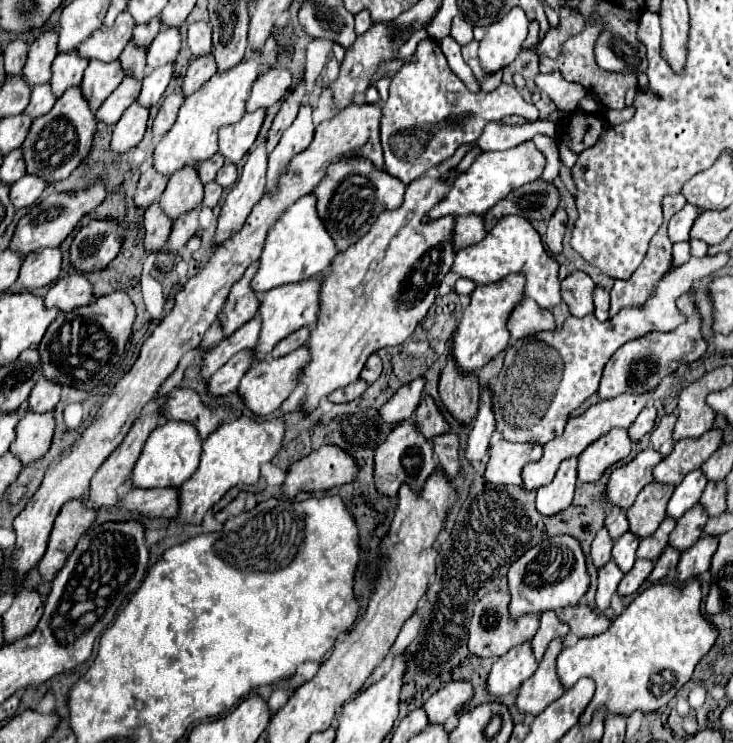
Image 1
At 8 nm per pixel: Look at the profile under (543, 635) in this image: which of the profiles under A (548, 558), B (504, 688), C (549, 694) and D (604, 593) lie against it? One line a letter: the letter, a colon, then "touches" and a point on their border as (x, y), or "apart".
A: touches (549, 610)
B: touches (531, 653)
C: touches (548, 646)
D: apart

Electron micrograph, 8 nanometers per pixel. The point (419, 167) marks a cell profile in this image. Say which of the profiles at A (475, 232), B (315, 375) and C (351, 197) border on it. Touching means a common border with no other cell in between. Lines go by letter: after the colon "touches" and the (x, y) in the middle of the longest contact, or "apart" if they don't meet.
A: apart
B: touches (419, 177)
C: touches (395, 176)

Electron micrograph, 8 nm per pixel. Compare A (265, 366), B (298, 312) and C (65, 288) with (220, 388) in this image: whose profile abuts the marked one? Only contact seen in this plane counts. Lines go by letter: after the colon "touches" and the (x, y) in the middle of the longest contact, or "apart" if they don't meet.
A: touches (244, 375)
B: touches (254, 356)
C: apart

